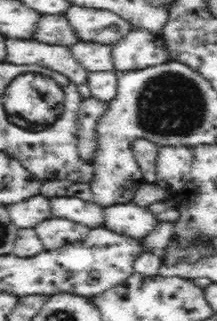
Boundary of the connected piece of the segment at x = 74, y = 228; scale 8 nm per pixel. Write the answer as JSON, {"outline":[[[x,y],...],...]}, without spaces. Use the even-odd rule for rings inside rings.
{"outline":[[[50,218],[50,220],[40,222],[36,226],[36,232],[38,232],[40,240],[44,242],[44,248],[54,250],[58,246],[84,240],[88,236],[90,228],[84,224],[78,224],[78,222],[64,220],[64,218]]]}

